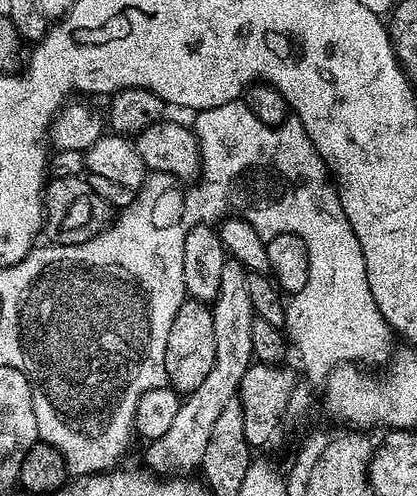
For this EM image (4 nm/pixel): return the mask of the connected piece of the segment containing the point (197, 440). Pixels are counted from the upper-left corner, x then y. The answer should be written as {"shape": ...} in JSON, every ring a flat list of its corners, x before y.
{"shape":[[227,259,223,263,219,291,211,302,215,323,215,367,211,367,207,379,203,379,203,383,199,383,199,387,195,387,195,391,182,400,179,415,175,415,167,435,144,446,144,464,158,475,185,475,188,469,196,470,200,466,214,422,219,420,228,403,238,396,240,381,255,361,251,341,255,314,251,299,247,296,246,272,245,266,237,260]]}

